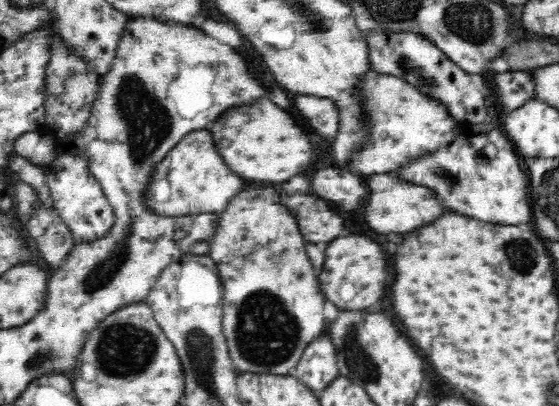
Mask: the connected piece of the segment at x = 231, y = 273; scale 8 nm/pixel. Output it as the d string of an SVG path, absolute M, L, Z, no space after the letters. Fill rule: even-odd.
M268 185L243 186L224 211L216 233L208 239L209 254L219 273L224 295L221 299L222 326L229 349L229 356L239 372L284 375L292 373L308 343L320 337L324 329L324 293L316 279L316 271L306 251L306 239L300 233L298 219L284 203L274 187Z

